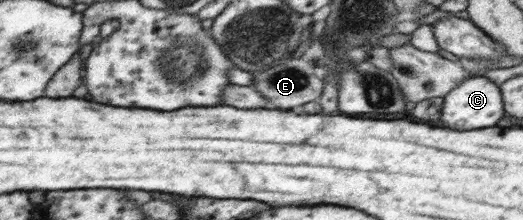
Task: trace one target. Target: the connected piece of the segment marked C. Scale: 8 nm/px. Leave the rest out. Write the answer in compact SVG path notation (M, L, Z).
M466 77L460 84L456 85L450 94L443 98L444 104L441 108L441 118L446 128L490 128L505 115L503 98L498 85L487 77Z

